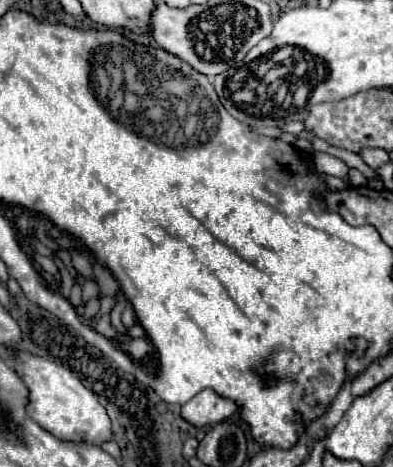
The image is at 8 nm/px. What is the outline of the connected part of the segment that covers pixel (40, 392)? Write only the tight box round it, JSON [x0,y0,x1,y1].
[16,352,112,446]

